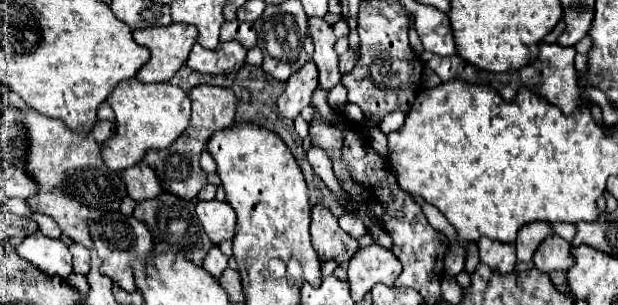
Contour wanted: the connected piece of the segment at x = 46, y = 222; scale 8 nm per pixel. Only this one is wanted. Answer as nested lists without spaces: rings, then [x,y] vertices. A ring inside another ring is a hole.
[[[35,213],[35,215],[29,215],[29,219],[33,219],[33,221],[37,221],[37,225],[39,225],[39,229],[47,235],[47,237],[55,237],[55,239],[59,239],[61,237],[61,231],[59,231],[59,225],[51,219],[51,217],[45,217],[45,215],[41,215],[41,213]]]

